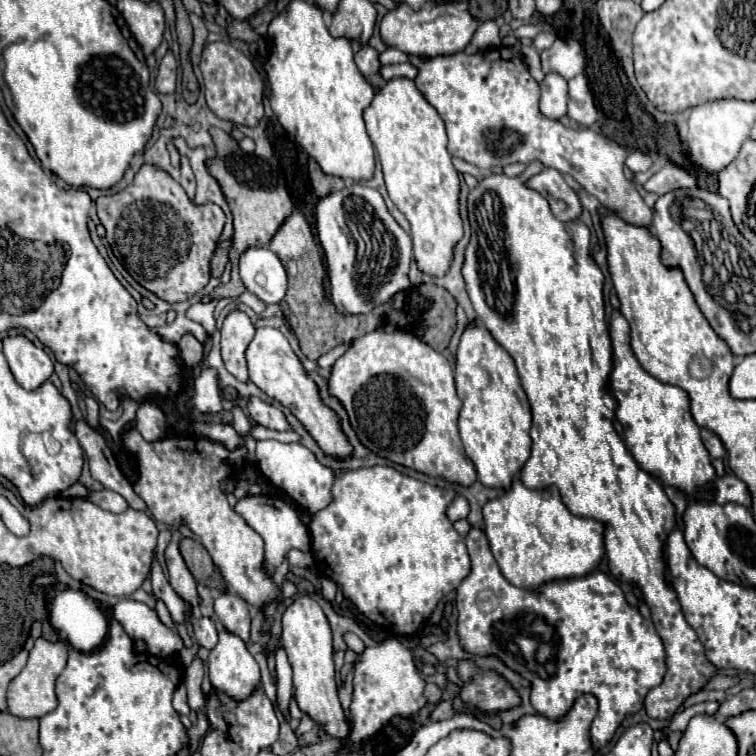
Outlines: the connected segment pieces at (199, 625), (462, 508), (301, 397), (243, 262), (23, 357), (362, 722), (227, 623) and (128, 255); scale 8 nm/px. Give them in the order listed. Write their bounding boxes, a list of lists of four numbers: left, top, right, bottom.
[[193,618,217,650],[447,496,469,522],[247,319,353,460],[239,248,287,304],[3,336,53,390],[347,638,425,744],[215,592,251,642],[97,164,225,302]]

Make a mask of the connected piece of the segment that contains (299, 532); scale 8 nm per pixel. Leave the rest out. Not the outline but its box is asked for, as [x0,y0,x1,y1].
[235,496,311,576]

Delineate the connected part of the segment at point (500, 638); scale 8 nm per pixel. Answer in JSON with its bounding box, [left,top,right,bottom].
[455,528,665,750]

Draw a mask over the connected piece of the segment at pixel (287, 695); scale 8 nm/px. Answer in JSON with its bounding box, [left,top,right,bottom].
[275,646,291,716]

